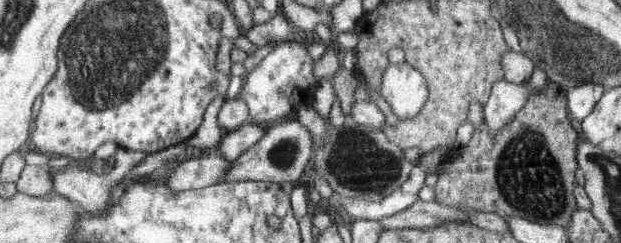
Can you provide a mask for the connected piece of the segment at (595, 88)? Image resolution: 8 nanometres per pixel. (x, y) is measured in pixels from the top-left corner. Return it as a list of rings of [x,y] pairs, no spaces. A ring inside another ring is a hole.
[[[604,84],[577,85],[569,89],[568,109],[571,118],[579,124],[591,116],[605,91]]]

